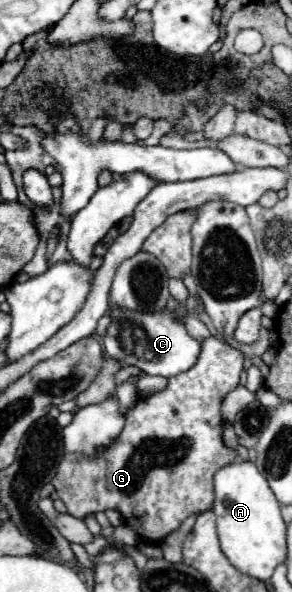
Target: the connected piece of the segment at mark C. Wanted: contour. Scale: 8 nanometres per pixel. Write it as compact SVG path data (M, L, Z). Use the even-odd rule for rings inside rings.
M112 308L110 316L112 324L104 336L104 350L108 356L122 360L124 364L138 366L146 374L156 374L164 378L176 376L196 362L200 342L186 334L184 324L176 316L170 316L164 310L158 314L142 314L118 308Z

